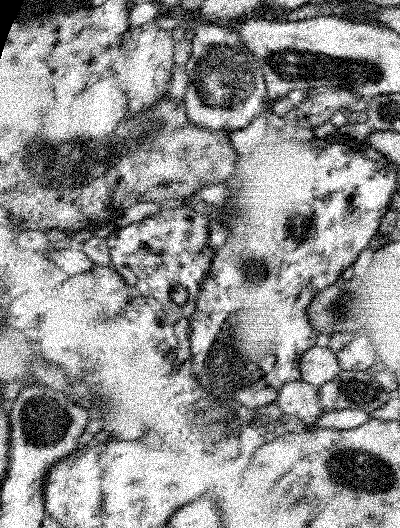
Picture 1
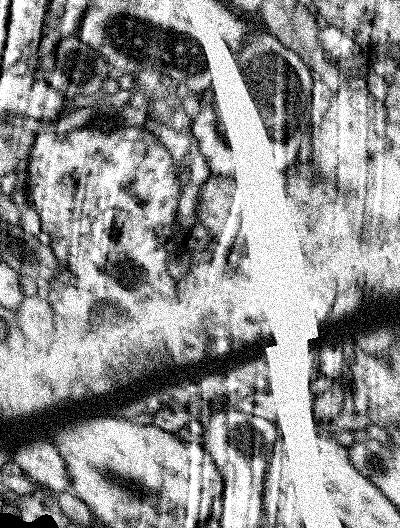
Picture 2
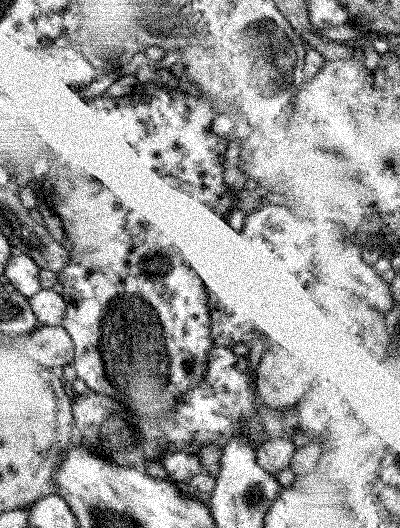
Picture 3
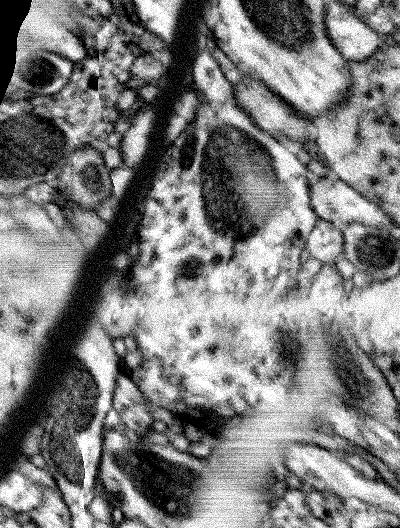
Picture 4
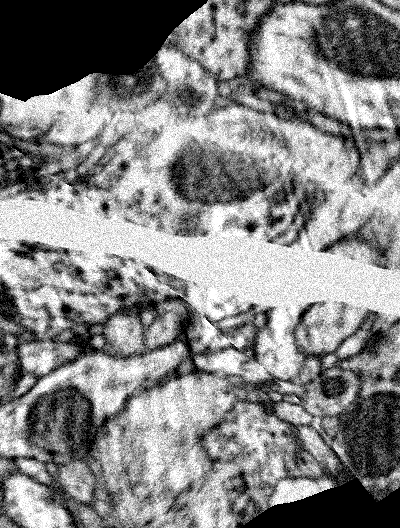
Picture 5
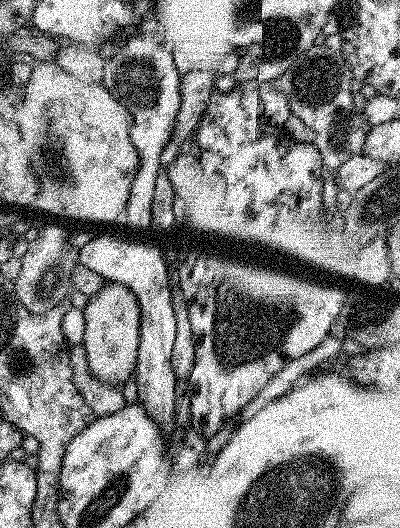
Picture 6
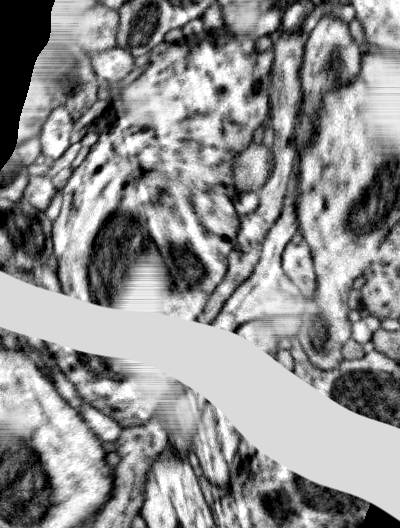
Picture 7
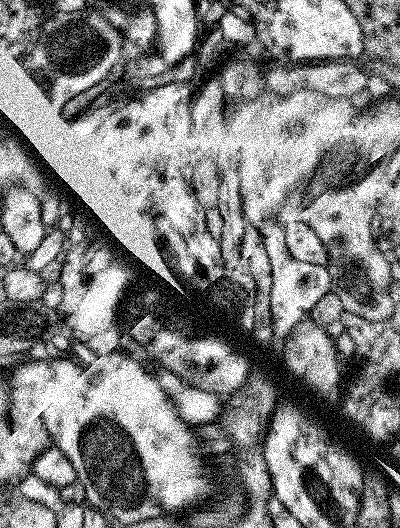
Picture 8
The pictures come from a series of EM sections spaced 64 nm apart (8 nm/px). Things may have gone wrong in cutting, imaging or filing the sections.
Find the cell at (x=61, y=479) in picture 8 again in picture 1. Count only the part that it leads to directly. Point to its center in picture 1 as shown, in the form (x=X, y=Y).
(x=193, y=523)

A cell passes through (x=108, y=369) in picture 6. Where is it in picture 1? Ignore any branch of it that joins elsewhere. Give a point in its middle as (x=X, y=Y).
(x=92, y=293)

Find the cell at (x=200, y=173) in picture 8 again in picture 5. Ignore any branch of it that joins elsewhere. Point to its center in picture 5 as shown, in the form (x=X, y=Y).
(x=126, y=334)

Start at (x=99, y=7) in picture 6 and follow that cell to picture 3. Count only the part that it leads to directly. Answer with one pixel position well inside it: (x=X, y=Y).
(x=324, y=12)

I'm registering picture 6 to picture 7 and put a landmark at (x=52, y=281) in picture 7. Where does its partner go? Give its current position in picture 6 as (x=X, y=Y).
(x=336, y=340)

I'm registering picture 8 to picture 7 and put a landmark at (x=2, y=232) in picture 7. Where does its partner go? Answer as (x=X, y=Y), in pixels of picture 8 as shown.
(x=4, y=332)

